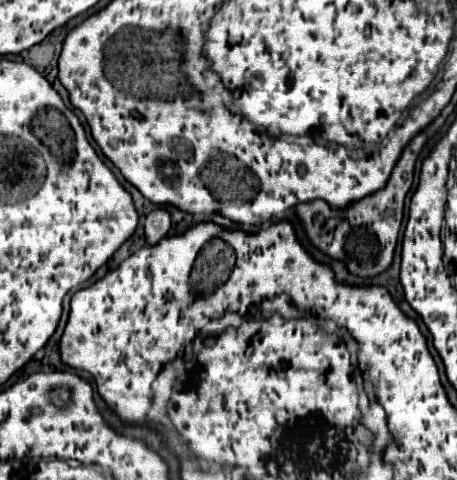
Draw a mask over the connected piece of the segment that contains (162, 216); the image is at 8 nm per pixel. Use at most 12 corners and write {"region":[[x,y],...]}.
{"region":[[170,212],[148,214],[146,242],[156,244],[170,230]]}

